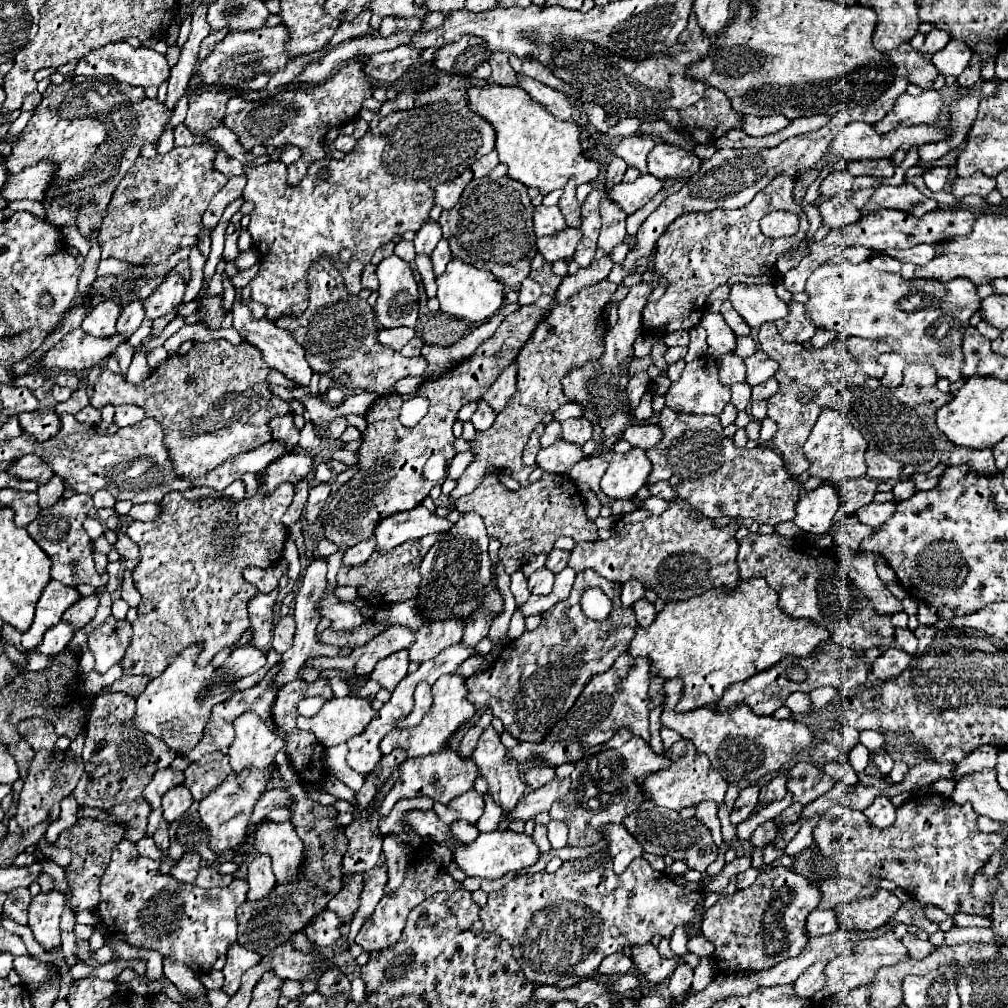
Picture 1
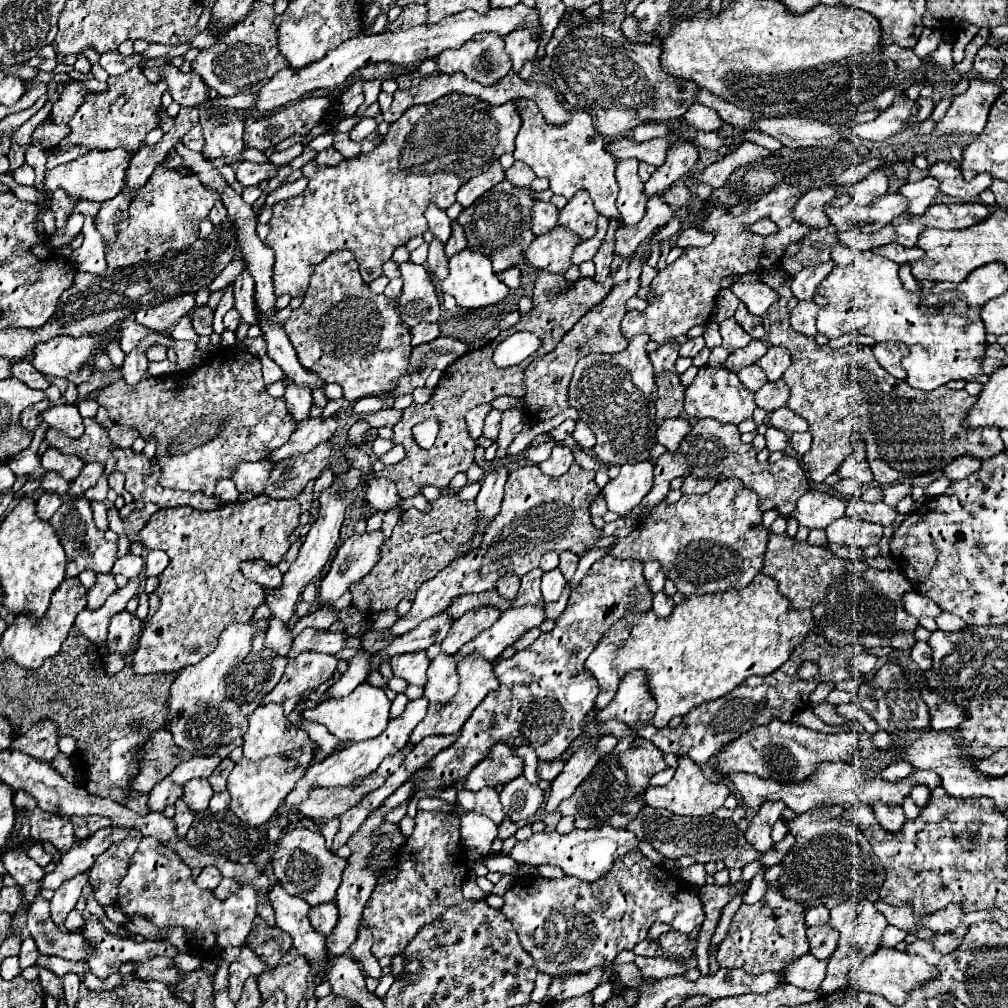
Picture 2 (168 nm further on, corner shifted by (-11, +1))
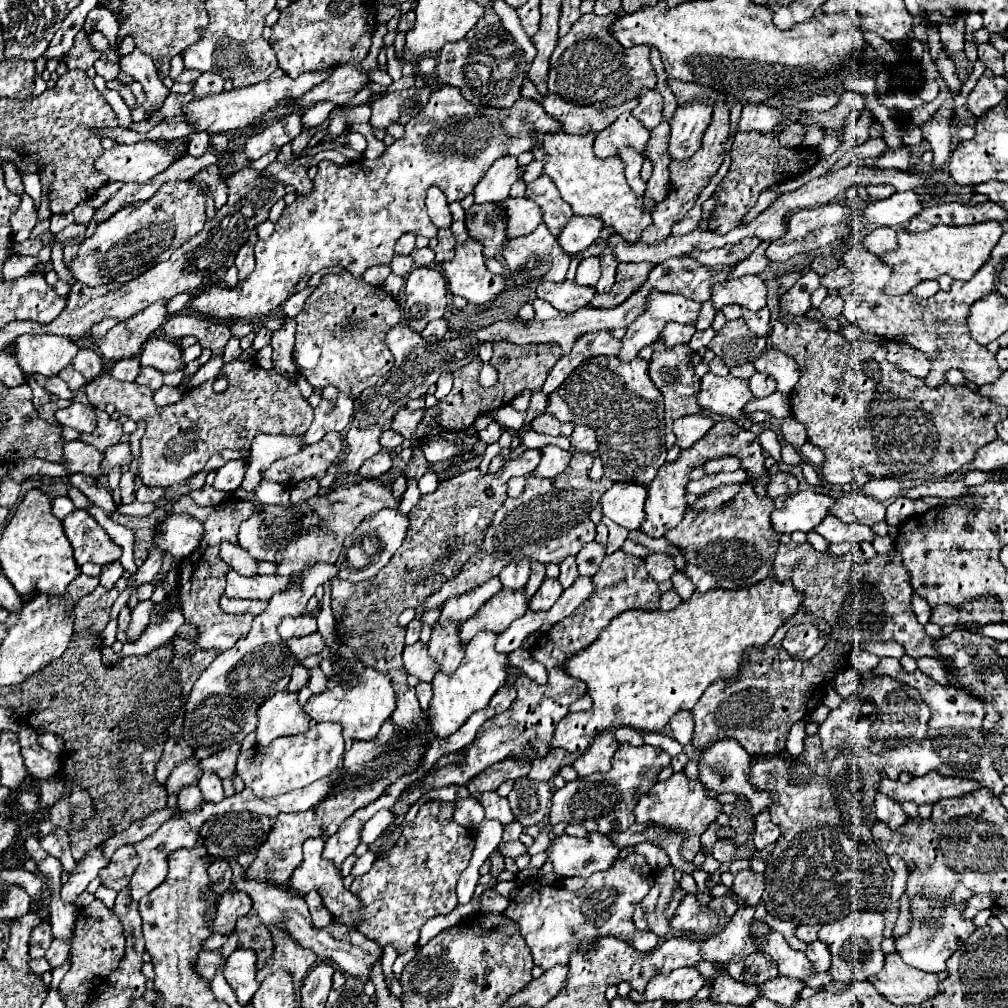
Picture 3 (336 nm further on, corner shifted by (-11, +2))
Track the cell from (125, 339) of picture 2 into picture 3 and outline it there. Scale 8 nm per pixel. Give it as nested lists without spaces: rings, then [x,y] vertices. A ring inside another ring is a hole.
[[[150,336],[142,344],[138,358],[144,366],[152,366],[160,372],[172,372],[184,368],[180,356],[182,356],[180,348],[166,336]]]

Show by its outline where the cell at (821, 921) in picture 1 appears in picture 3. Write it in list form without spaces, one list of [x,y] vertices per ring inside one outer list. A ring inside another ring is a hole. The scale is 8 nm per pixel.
[[[820,940],[808,942],[806,956],[812,962],[812,966],[816,968],[816,972],[826,972],[830,968],[830,950],[824,942],[820,942]]]

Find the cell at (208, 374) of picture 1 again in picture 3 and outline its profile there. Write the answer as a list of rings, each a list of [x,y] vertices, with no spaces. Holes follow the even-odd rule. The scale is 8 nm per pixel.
[[[232,360],[222,366],[222,374],[228,378],[228,388],[222,394],[216,394],[212,390],[212,382],[206,382],[204,386],[192,388],[180,398],[176,404],[170,406],[156,406],[152,396],[154,392],[146,386],[138,386],[136,382],[118,382],[108,376],[108,372],[102,372],[98,378],[90,380],[86,384],[86,396],[92,406],[102,406],[102,404],[114,404],[120,414],[128,416],[130,420],[146,420],[148,428],[142,438],[142,462],[138,466],[138,474],[142,478],[142,484],[146,486],[174,486],[182,484],[186,478],[198,474],[204,470],[206,462],[210,456],[216,452],[222,452],[224,448],[232,450],[250,450],[252,440],[258,434],[288,434],[288,436],[300,436],[308,430],[312,422],[312,408],[308,406],[306,398],[300,394],[298,386],[288,384],[280,374],[268,374],[264,368],[256,366],[254,360]]]

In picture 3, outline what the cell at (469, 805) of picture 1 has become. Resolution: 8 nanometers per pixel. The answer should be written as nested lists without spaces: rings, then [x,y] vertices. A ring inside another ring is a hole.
[[[482,792],[478,802],[484,806],[486,818],[494,818],[494,820],[502,822],[504,826],[514,820],[512,812],[510,812],[510,806],[508,806],[508,800],[500,798],[496,792]]]

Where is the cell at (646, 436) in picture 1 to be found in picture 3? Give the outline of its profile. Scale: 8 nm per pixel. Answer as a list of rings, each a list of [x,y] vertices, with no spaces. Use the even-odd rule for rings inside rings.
[[[692,414],[692,416],[678,418],[674,422],[676,446],[682,450],[692,446],[696,440],[700,440],[704,436],[704,432],[708,432],[708,428],[712,428],[712,424],[714,424],[714,420],[704,414]]]

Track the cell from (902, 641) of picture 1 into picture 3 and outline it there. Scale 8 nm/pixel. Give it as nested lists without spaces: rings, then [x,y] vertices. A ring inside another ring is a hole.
[[[924,656],[924,658],[918,658],[916,662],[918,662],[918,668],[922,672],[926,672],[928,676],[932,676],[932,680],[936,680],[938,684],[948,684],[948,680],[946,680],[946,668],[944,668],[944,664],[940,660]]]

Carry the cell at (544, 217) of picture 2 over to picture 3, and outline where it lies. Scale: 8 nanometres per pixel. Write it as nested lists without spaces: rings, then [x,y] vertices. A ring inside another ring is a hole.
[[[506,198],[502,204],[508,212],[510,238],[526,236],[542,224],[542,210],[530,198]]]

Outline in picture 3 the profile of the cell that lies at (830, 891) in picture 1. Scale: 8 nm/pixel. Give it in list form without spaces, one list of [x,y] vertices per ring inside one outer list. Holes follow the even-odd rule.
[[[804,924],[796,930],[796,936],[802,940],[802,942],[812,942],[818,938],[818,930],[820,930],[822,924]]]

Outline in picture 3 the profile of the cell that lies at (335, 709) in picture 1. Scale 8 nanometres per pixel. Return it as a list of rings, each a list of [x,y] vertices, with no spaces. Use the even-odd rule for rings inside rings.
[[[342,658],[338,662],[334,662],[334,676],[328,680],[326,690],[310,696],[310,700],[304,704],[304,712],[316,722],[338,722],[346,740],[372,740],[396,708],[390,678],[374,668],[364,666],[356,658]],[[338,662],[346,662],[344,676],[338,676]]]

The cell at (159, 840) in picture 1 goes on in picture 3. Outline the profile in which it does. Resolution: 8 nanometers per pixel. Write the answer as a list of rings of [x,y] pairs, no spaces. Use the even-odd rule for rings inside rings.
[[[196,786],[184,788],[184,792],[178,794],[178,810],[180,812],[194,812],[200,802],[202,802],[202,796]]]

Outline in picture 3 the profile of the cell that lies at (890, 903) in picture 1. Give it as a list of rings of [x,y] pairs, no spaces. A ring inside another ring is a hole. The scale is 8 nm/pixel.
[[[852,912],[842,920],[824,924],[818,932],[818,938],[824,940],[832,954],[830,974],[834,982],[854,982],[868,980],[884,966],[884,952],[880,948],[884,932],[884,916],[880,912]]]

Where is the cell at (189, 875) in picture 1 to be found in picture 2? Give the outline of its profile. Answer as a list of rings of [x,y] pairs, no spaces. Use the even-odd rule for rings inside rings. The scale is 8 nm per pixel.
[[[204,867],[204,869],[202,869],[202,873],[200,873],[200,877],[196,879],[196,885],[198,885],[200,889],[214,891],[214,889],[218,887],[220,879],[222,879],[222,875],[220,875],[218,867]]]

